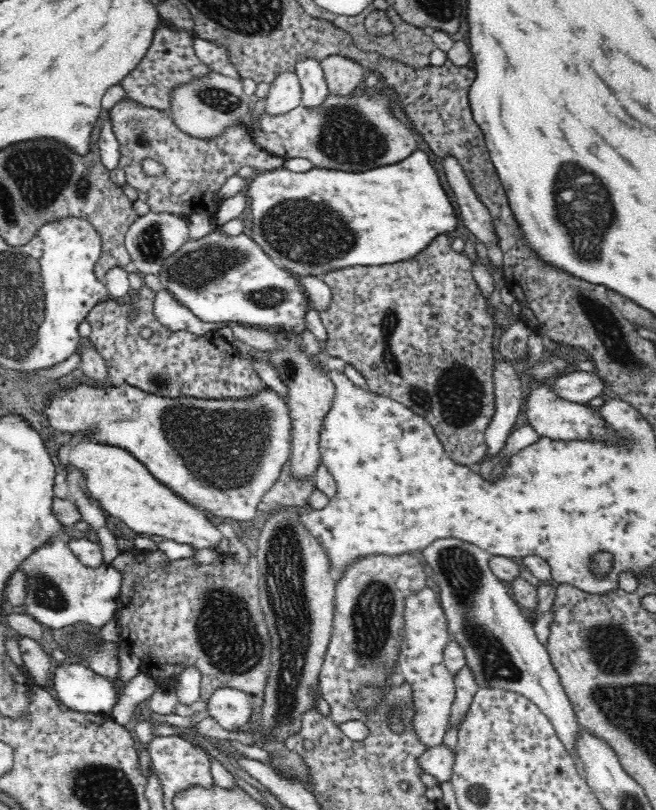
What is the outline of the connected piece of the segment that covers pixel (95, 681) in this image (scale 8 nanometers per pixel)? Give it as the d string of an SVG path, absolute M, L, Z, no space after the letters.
M57 664L52 669L52 690L60 705L78 713L100 713L109 715L118 702L117 692L122 691L126 683L116 680L114 684L98 676L90 667L73 664Z

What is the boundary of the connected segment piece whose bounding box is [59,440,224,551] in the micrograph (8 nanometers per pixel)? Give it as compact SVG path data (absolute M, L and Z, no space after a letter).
M92 440L64 445L59 459L68 467L80 467L86 473L86 490L102 503L106 514L118 516L139 536L162 536L194 550L216 549L224 539L218 525L204 510L183 499L158 482L150 470L125 448Z

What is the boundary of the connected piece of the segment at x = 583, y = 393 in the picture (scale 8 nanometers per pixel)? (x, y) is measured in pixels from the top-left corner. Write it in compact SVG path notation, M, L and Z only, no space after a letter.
M574 371L554 380L556 394L576 403L588 403L607 387L606 379L597 372Z

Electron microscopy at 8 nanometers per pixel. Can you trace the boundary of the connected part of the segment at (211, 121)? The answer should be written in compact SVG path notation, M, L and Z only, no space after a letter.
M212 72L207 78L190 80L188 84L174 88L168 112L187 135L200 140L216 140L228 129L242 124L242 118L252 107L250 96L244 93L241 81Z

